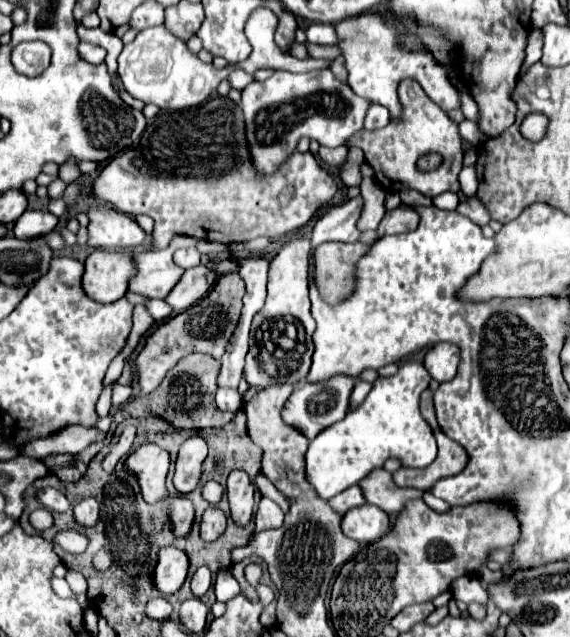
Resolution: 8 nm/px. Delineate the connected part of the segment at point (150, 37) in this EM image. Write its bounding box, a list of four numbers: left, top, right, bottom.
[118,25,234,111]

